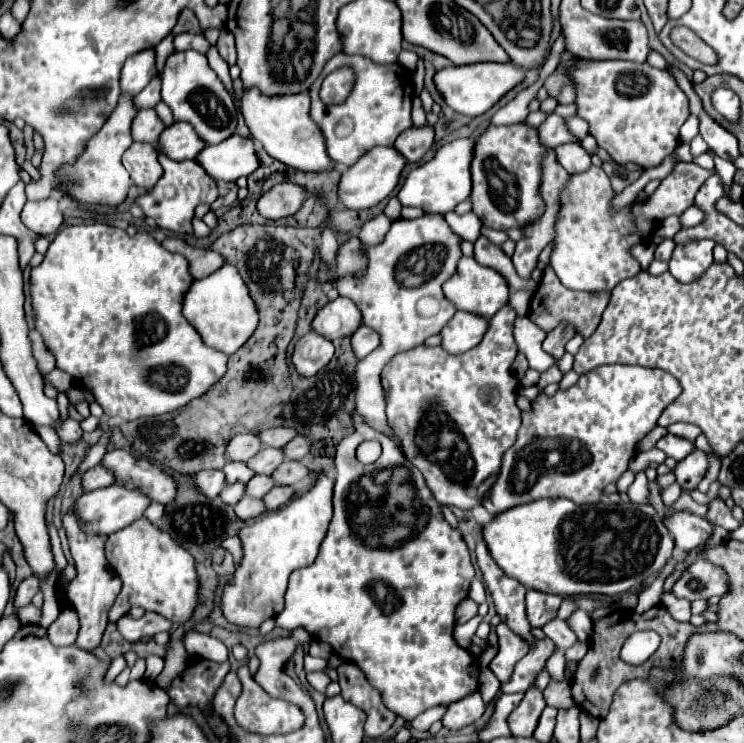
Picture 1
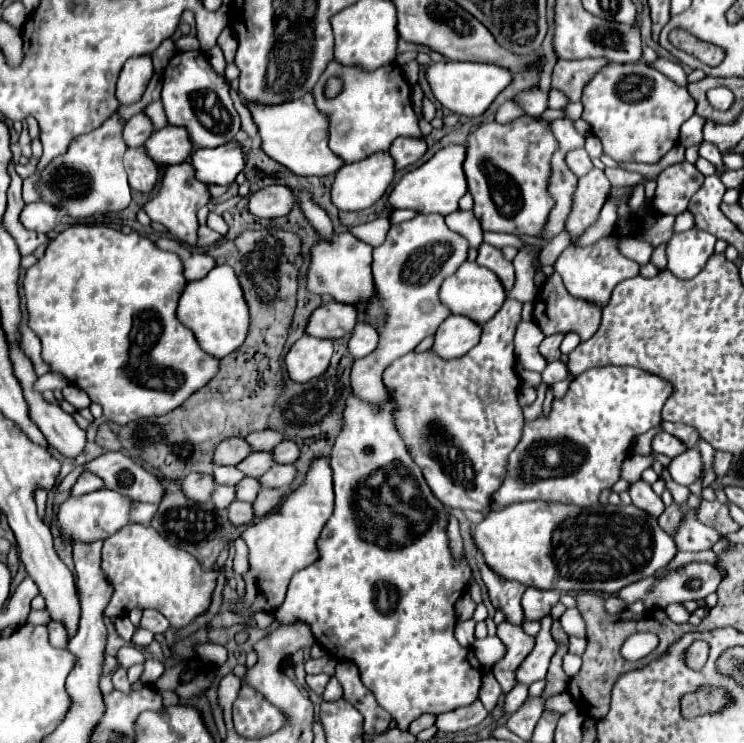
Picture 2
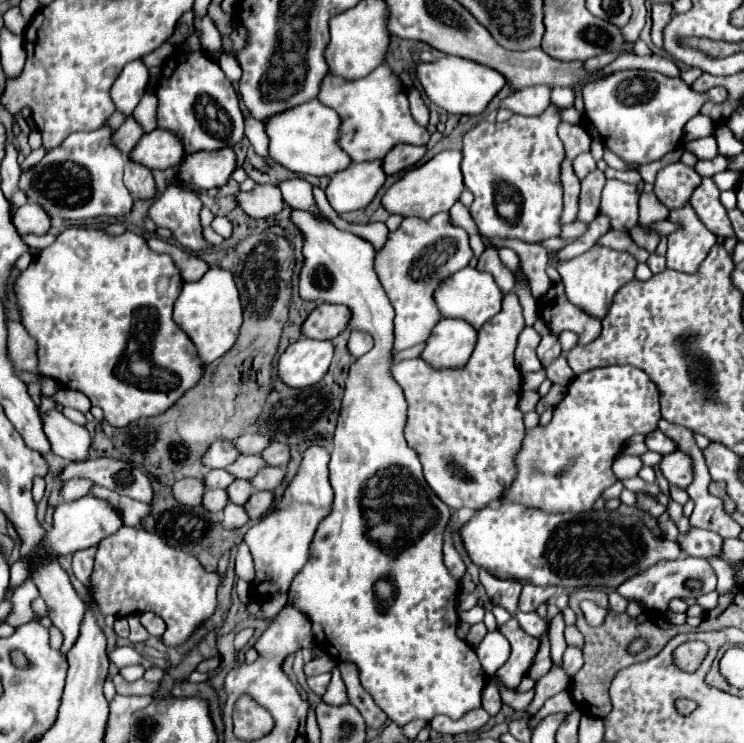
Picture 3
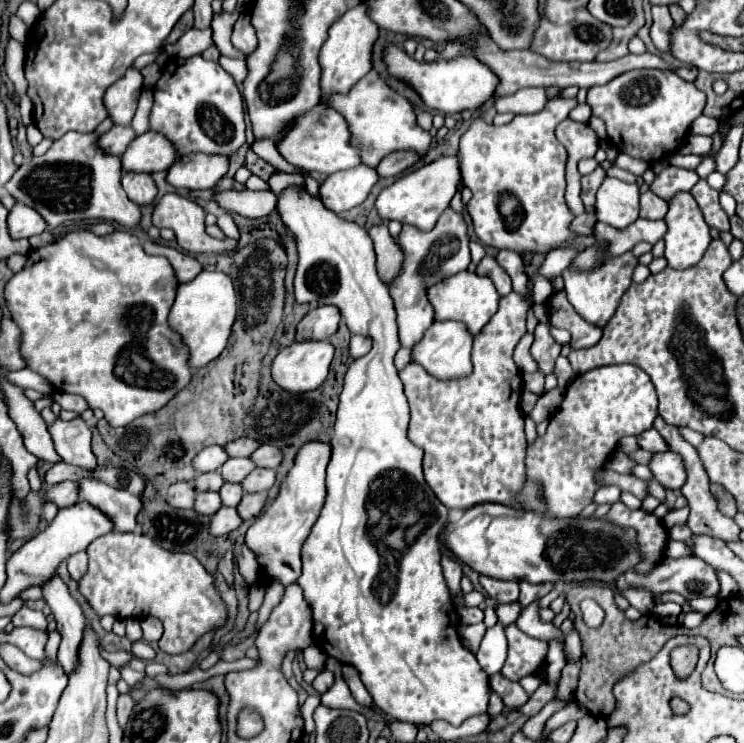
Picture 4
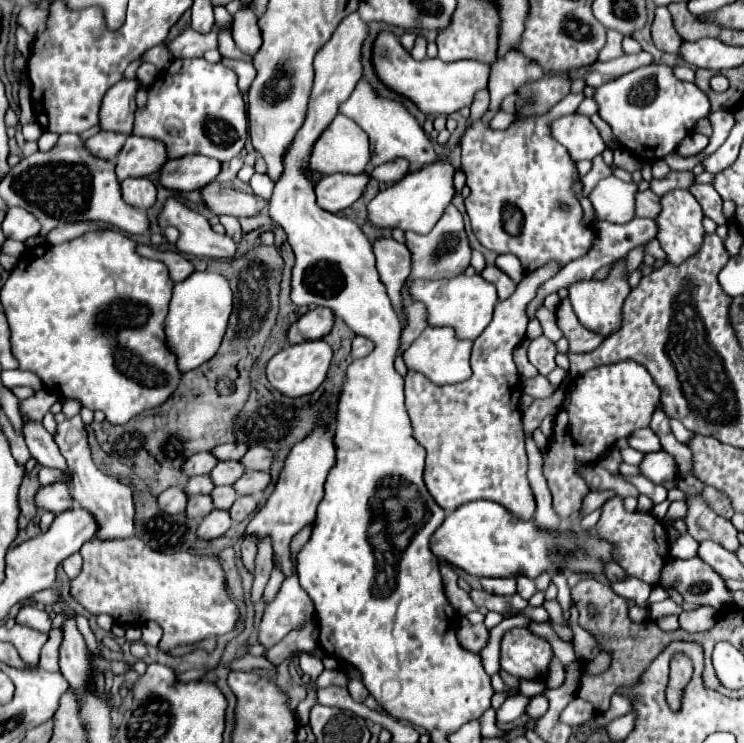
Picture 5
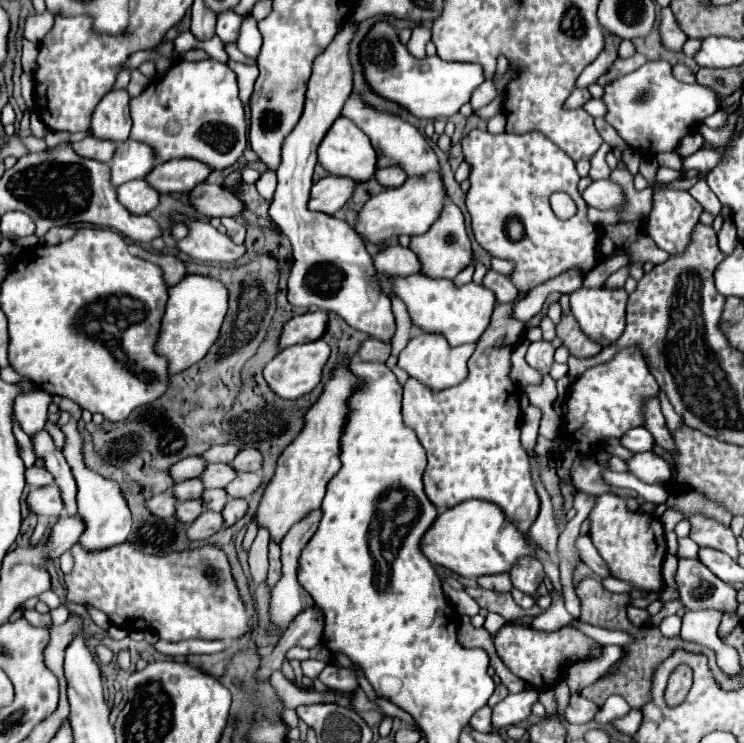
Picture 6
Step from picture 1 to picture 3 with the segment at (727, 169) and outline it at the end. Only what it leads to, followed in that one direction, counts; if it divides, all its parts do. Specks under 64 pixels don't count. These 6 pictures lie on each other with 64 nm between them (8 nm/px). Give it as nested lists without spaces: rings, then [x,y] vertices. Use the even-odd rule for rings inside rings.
[[[706,136],[706,138],[698,138],[686,144],[686,150],[694,152],[700,160],[712,160],[718,154],[718,144],[714,136]]]

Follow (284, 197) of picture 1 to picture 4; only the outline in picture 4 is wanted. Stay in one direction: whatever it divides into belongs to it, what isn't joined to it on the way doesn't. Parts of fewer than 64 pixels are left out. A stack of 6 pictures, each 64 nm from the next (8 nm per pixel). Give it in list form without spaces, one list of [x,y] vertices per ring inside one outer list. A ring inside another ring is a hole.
[[[228,190],[228,192],[218,192],[216,200],[222,208],[228,212],[242,214],[246,218],[262,218],[268,216],[276,210],[278,198],[272,190]]]

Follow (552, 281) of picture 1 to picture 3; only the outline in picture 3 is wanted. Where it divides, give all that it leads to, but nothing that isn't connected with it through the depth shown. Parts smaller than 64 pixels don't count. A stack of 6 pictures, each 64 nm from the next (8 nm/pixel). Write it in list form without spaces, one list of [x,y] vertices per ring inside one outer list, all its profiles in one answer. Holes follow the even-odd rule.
[[[562,282],[552,284],[548,292],[542,298],[538,298],[538,316],[544,320],[552,334],[562,330],[576,332],[580,336],[578,344],[588,344],[600,334],[600,320],[576,308],[566,298]]]

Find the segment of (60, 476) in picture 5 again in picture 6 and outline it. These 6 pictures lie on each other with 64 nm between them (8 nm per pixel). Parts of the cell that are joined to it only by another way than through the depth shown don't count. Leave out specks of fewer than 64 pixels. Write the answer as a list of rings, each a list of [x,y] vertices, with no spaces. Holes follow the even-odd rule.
[[[32,466],[32,468],[26,470],[26,482],[28,482],[32,488],[40,488],[40,486],[52,484],[52,482],[54,482],[54,476],[52,476],[46,468]]]

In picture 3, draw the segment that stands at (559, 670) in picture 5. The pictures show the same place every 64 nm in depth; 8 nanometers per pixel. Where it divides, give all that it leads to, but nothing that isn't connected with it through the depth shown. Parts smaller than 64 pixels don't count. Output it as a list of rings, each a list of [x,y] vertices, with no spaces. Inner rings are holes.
[[[563,614],[556,615],[550,622],[549,628],[549,640],[551,646],[551,658],[552,663],[555,666],[562,665],[562,657],[567,648],[567,643],[564,638],[565,623],[563,620]]]

